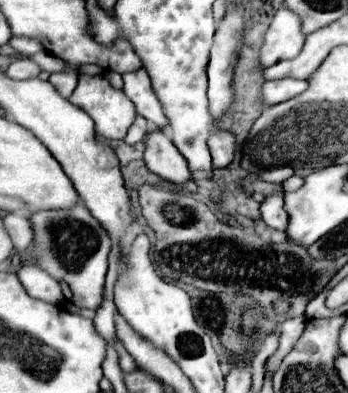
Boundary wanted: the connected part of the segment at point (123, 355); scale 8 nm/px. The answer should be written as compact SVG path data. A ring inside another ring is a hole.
M117 340L114 345L118 355L119 355L119 365L124 373L131 372L139 368L139 366L136 363L131 362L131 356L127 352L127 350L124 348L122 342L120 340Z

